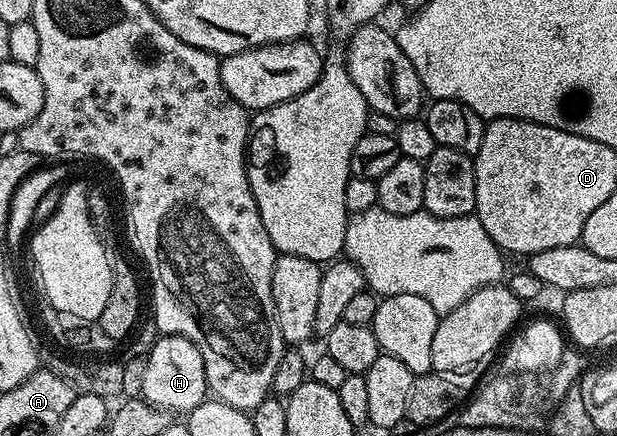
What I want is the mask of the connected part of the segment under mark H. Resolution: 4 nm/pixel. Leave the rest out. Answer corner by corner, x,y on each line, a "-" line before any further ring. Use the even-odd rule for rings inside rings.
184,336
158,337
159,341
146,353
147,365
143,382
142,399
154,408
161,408
168,414
186,414
208,399
209,389
205,378
205,362
201,350

